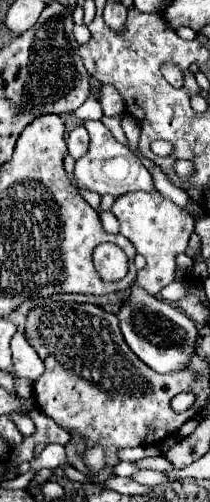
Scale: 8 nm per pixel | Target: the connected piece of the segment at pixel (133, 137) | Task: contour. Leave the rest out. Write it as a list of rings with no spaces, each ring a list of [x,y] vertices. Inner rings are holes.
[[[125,114],[125,118],[121,120],[121,128],[123,128],[123,132],[125,132],[125,136],[127,136],[127,140],[129,140],[129,148],[133,150],[133,152],[137,152],[137,140],[139,140],[139,124],[129,116],[129,114]]]

